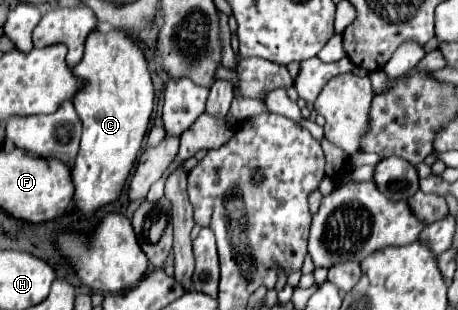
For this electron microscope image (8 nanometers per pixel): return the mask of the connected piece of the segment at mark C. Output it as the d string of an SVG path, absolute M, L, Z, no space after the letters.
M94 28L86 40L84 58L80 60L80 64L76 64L72 68L72 72L78 80L84 82L80 86L80 90L76 92L76 96L72 98L74 108L84 126L80 152L78 152L76 164L72 168L72 180L74 180L74 188L76 188L74 202L82 212L90 214L98 206L114 202L120 196L122 188L126 186L126 180L130 176L130 170L134 168L136 156L140 152L140 144L144 140L144 134L148 130L148 122L150 122L150 116L154 110L154 88L152 88L148 62L146 62L142 48L132 38L132 34L118 30L118 28L110 30L108 34L102 34L98 28Z

